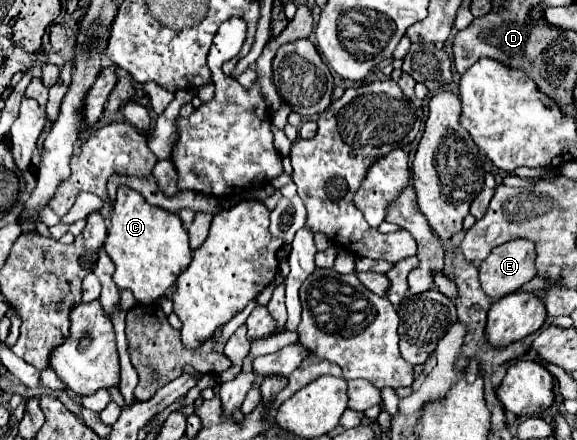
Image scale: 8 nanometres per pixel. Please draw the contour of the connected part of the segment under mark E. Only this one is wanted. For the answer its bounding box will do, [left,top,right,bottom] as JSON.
[480,240,536,300]

